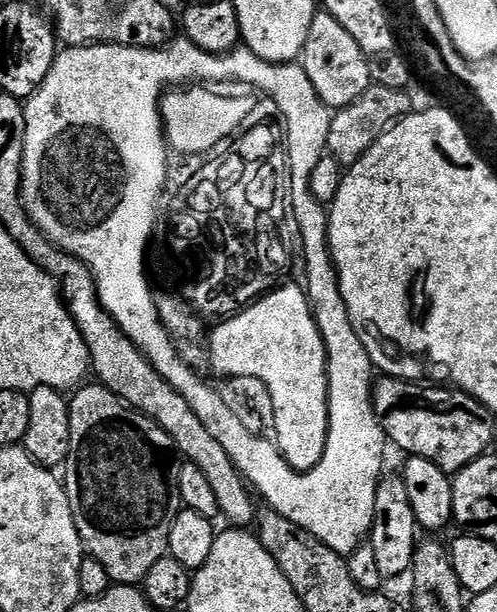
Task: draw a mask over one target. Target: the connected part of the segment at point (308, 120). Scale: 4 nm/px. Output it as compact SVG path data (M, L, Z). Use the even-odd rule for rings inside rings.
M179 37L170 45L164 45L158 49L153 47L122 47L116 43L101 43L86 47L68 47L60 50L56 54L52 68L49 69L44 83L26 100L23 109L25 113L25 141L23 142L23 168L21 169L23 207L28 215L30 215L31 220L39 227L39 230L44 231L48 239L54 242L55 246L59 247L62 251L68 251L73 257L77 257L82 263L87 264L88 269L90 269L92 275L95 277L95 284L99 290L99 299L103 303L103 308L114 317L119 328L129 335L139 346L140 351L151 360L151 364L159 370L161 377L169 380L171 387L181 392L185 397L185 401L189 401L193 413L197 413L197 417L201 417L205 429L212 434L213 438L220 442L221 447L225 449L225 453L229 453L230 459L235 463L235 467L242 472L244 480L257 493L259 491L263 495L263 501L268 506L271 506L275 512L279 512L283 517L289 518L289 521L293 521L294 524L300 525L301 528L309 533L313 533L318 540L325 545L329 545L338 555L344 557L350 556L368 538L371 522L373 521L375 490L379 488L379 480L384 474L383 450L389 447L389 440L383 433L383 426L379 424L379 418L375 415L375 406L371 403L371 389L373 386L371 359L367 356L365 349L361 345L361 337L357 337L357 333L349 321L349 313L345 309L345 301L339 292L339 279L335 276L335 265L331 261L331 252L327 250L327 223L311 223L311 239L307 239L307 245L305 245L305 235L303 235L303 243L291 243L291 253L287 257L283 257L281 261L287 261L289 259L289 261L295 261L295 265L261 267L258 271L259 279L243 279L243 275L239 275L239 287L247 287L247 283L251 283L251 287L259 287L259 299L268 299L268 296L275 295L276 292L287 291L287 288L295 288L295 291L299 291L299 294L302 295L303 302L306 303L307 314L310 315L311 319L311 327L317 327L323 338L323 344L327 350L327 444L325 445L325 453L322 455L321 461L317 463L313 470L306 471L304 475L298 475L296 471L289 469L289 465L279 456L277 448L267 443L258 443L255 439L249 438L247 432L244 431L244 426L237 425L235 417L231 415L231 411L224 410L223 403L219 402L219 398L215 398L215 395L211 394L211 391L208 391L203 385L199 385L199 375L191 375L189 367L185 367L185 365L179 363L177 353L171 350L166 336L163 335L163 331L159 329L159 324L156 323L155 313L152 311L151 299L148 299L147 287L144 287L143 274L140 274L140 256L143 252L143 243L147 238L148 228L151 225L149 199L157 197L157 188L164 181L165 168L161 165L161 149L165 145L165 139L163 139L163 123L159 117L159 98L162 97L163 90L170 83L217 83L221 89L257 89L259 93L266 93L273 96L274 99L279 99L279 103L282 103L282 110L286 111L287 118L290 120L294 189L295 191L311 193L310 178L313 177L313 169L317 167L319 159L327 151L327 138L329 137L329 125L331 124L332 112L320 101L319 94L313 89L313 81L309 81L309 77L305 77L302 66L298 62L270 63L254 55L245 45L240 46L234 51L229 51L225 55L205 53L205 49L197 49L197 45L193 45L186 37Z

